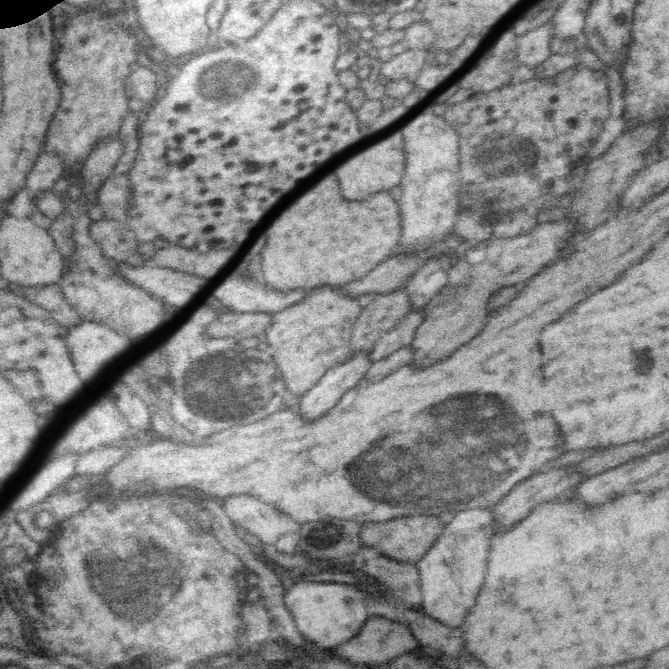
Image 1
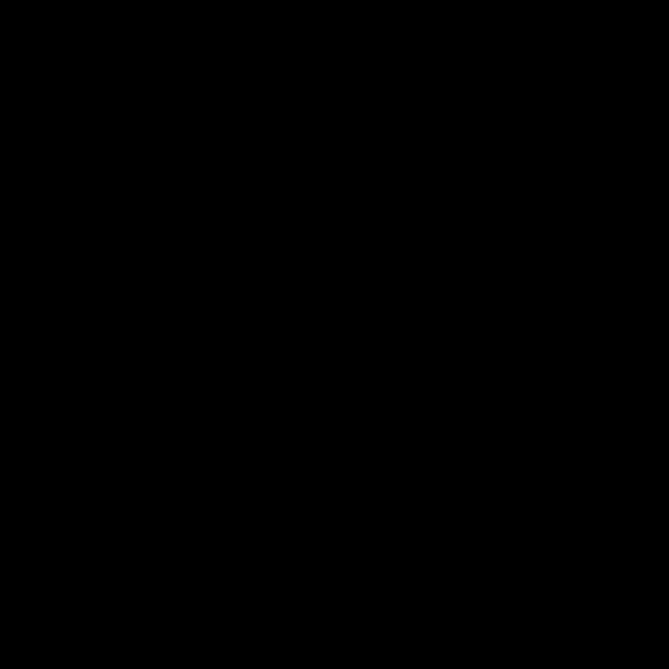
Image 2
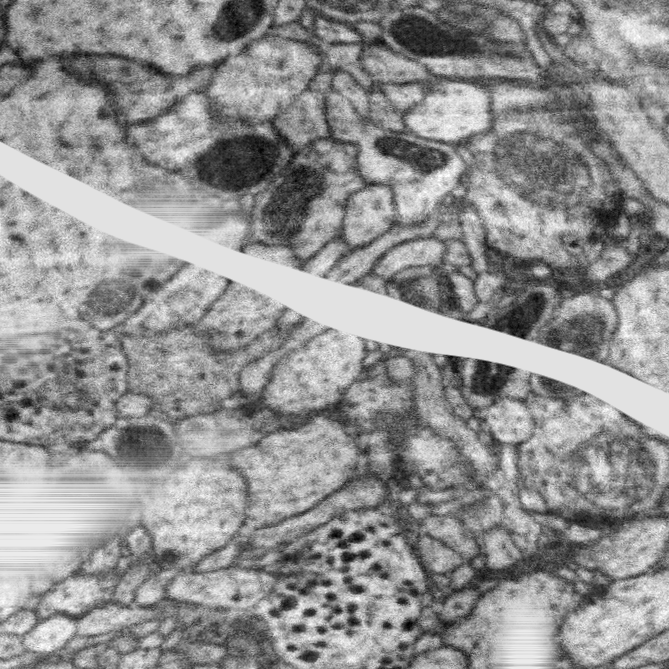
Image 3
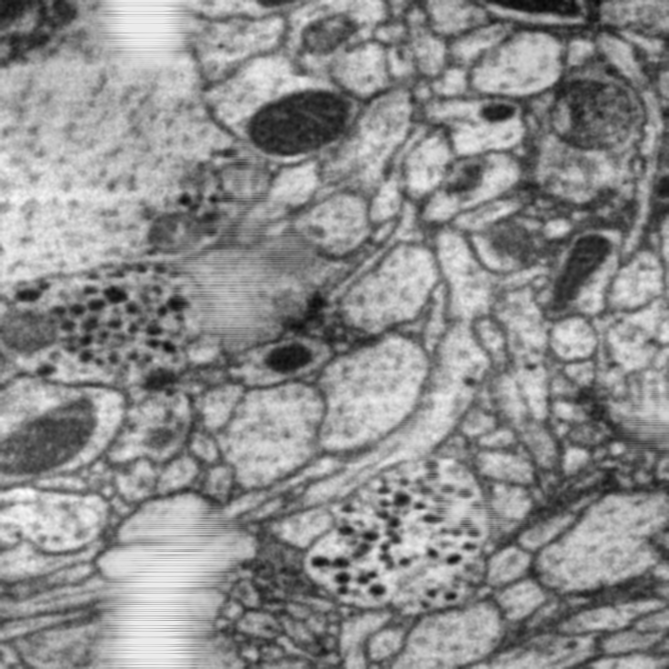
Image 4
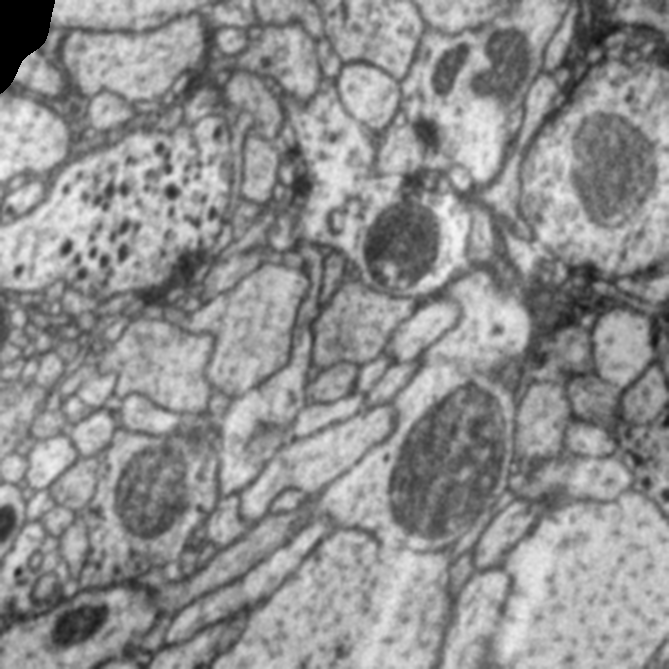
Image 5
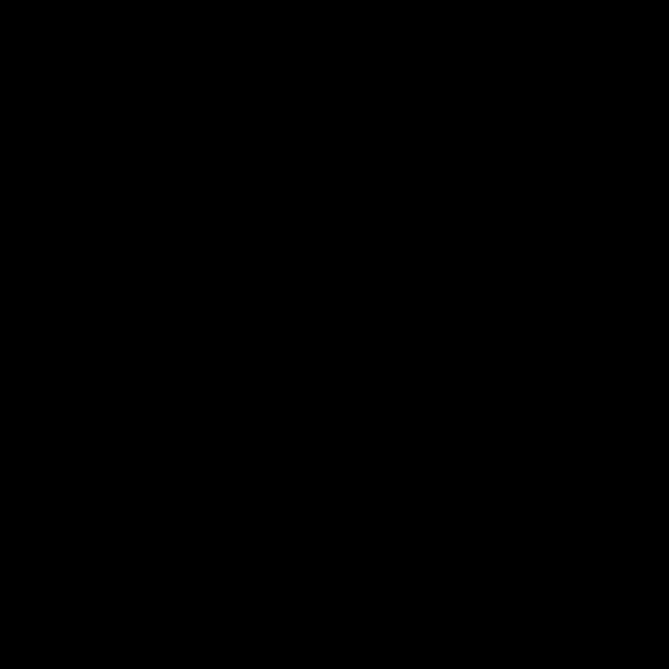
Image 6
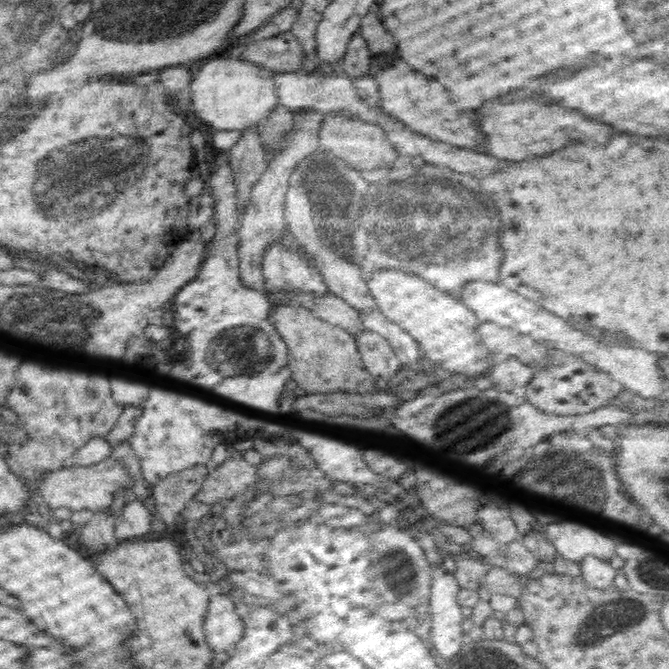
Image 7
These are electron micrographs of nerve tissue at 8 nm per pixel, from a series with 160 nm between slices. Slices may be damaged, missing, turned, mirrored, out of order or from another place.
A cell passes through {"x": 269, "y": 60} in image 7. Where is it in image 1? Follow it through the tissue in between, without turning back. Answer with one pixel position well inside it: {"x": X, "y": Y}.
{"x": 381, "y": 640}

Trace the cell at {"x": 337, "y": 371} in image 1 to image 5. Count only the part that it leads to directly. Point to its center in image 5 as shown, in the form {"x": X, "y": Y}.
{"x": 425, "y": 324}

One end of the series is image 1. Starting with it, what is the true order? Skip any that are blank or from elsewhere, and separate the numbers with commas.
1, 5, 7, 3, 4

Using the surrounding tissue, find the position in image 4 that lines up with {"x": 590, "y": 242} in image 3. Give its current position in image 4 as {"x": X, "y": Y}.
{"x": 646, "y": 185}

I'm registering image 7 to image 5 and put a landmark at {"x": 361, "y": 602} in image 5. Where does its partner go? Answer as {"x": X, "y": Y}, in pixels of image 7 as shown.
{"x": 588, "y": 252}

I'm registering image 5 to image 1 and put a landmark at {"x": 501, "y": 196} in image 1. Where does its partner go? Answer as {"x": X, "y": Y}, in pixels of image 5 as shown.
{"x": 188, "y": 496}

